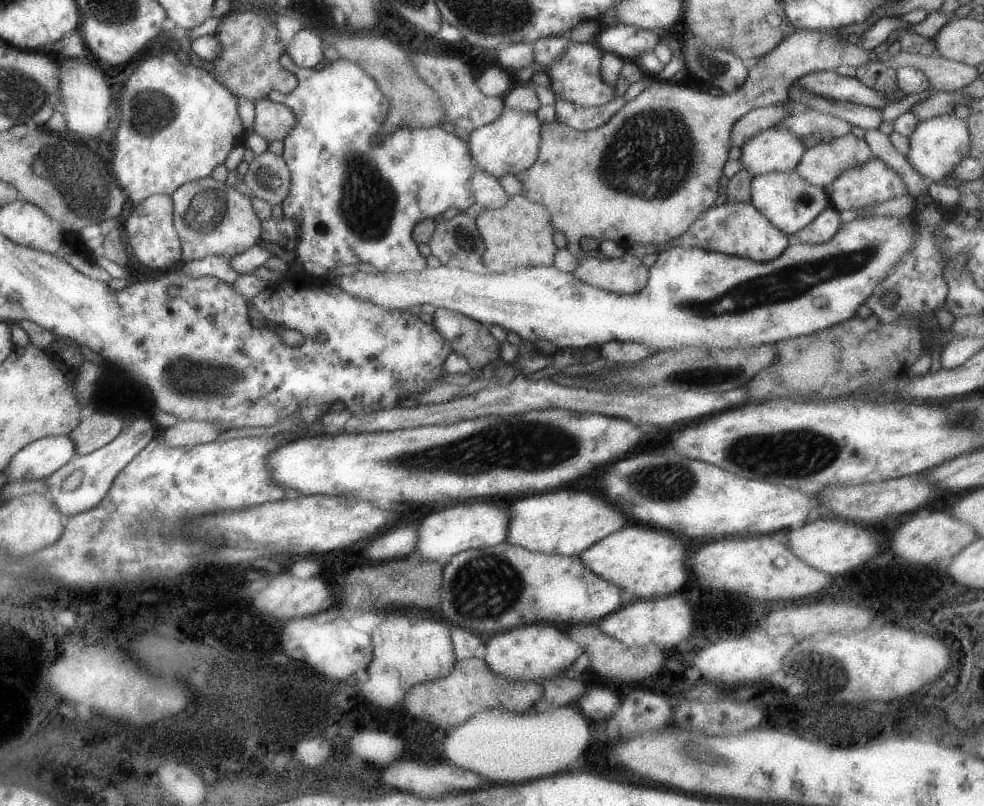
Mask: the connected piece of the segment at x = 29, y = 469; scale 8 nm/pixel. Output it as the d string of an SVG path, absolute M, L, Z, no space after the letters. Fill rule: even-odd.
M68 435L45 436L17 450L1 470L5 484L44 479L75 455Z

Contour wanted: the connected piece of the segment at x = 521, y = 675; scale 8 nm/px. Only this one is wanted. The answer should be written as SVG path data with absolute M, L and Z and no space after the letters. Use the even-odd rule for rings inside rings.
M531 624L501 633L492 633L484 638L483 660L487 668L503 676L507 680L517 682L536 682L552 679L555 675L564 674L577 657L584 652L566 634L559 632L555 626L549 624Z

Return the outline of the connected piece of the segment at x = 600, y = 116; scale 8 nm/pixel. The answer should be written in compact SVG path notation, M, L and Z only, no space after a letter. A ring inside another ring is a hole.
M617 96L607 104L594 107L582 107L566 100L556 100L554 109L557 121L577 131L588 131L603 126L625 103L624 96Z

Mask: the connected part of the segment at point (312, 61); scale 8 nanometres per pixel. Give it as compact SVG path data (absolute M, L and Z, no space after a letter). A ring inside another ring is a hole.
M300 28L286 43L285 53L301 68L314 68L325 60L321 52L321 38L309 28Z

